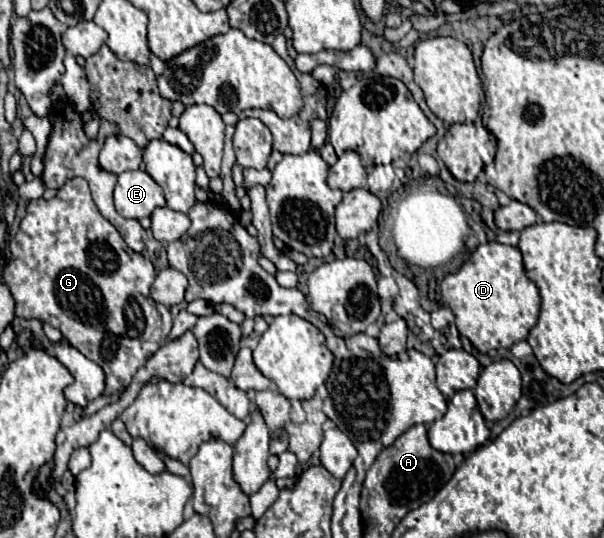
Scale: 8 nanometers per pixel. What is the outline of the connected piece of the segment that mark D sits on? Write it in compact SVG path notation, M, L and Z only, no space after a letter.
M500 242L480 244L456 274L448 274L442 280L440 294L454 312L460 334L484 354L526 340L540 312L540 294L524 272L522 252Z

